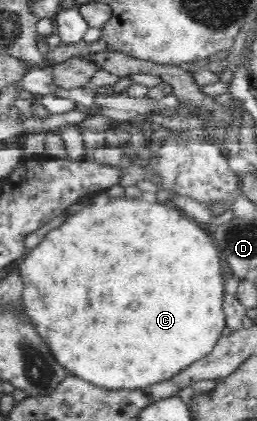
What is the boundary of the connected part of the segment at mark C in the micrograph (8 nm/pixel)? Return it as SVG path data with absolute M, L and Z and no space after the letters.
M103 193L95 196L80 211L69 215L59 227L51 229L37 247L29 248L25 259L18 268L18 273L25 287L21 304L25 305L25 311L27 311L29 319L33 321L37 333L45 339L45 343L53 351L53 357L72 375L107 390L144 388L164 382L175 374L181 373L193 363L204 358L223 337L223 329L227 325L224 312L223 267L221 267L223 261L223 256L218 246L213 244L210 233L200 223L185 216L180 209L169 202L165 204L147 203L147 201L139 198L111 198Z

